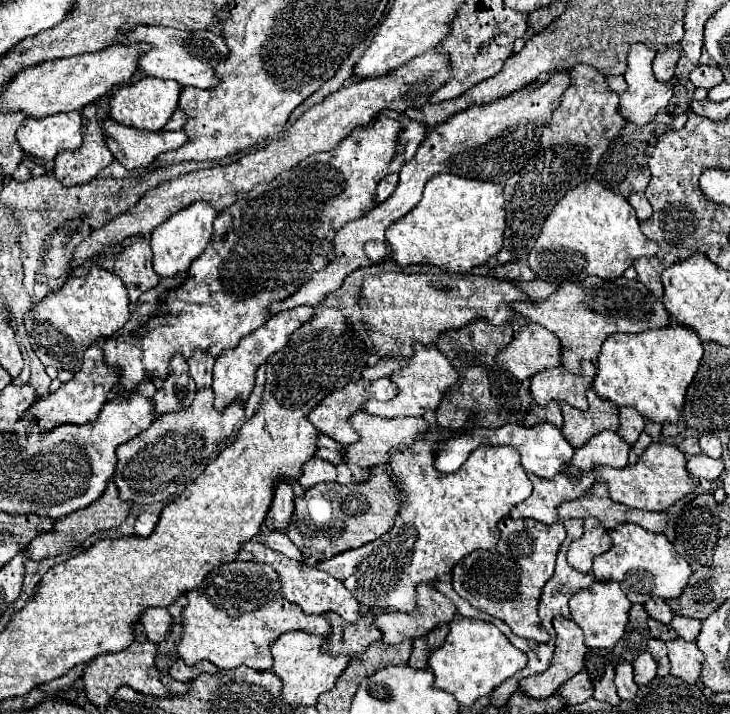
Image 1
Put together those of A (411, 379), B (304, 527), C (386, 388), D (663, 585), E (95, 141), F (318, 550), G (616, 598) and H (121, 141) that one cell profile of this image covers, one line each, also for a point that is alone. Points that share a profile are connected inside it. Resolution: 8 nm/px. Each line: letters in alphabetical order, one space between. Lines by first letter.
A
B F
C
D
E
G
H

